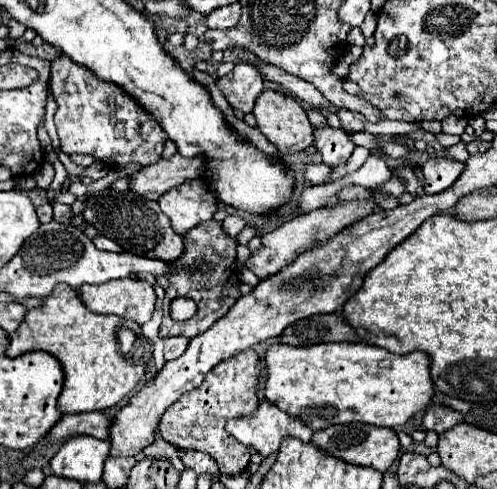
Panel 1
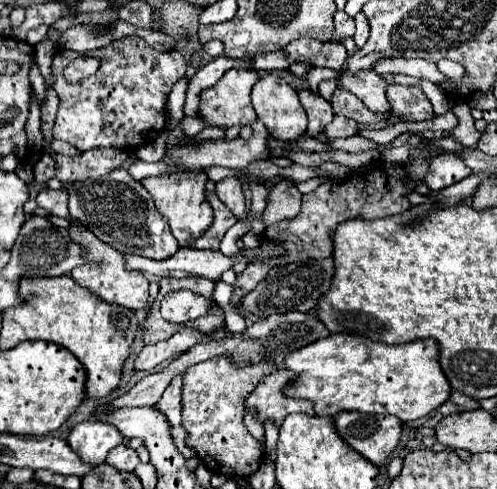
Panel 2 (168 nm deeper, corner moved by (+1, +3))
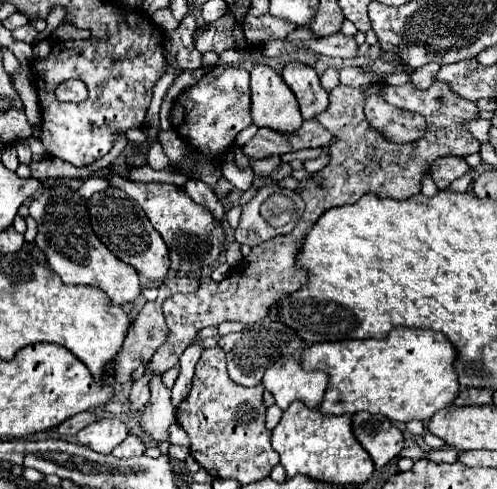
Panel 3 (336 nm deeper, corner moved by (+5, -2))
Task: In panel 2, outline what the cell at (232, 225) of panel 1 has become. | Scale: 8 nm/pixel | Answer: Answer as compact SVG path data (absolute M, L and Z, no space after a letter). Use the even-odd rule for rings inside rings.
M223 178L215 184L215 194L217 198L237 216L237 218L243 218L245 212L247 212L247 206L245 206L245 196L243 196L243 188L241 188L241 182L237 178Z

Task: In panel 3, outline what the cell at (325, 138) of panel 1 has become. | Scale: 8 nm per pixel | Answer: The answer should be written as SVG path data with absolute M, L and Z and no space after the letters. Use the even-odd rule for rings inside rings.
M287 63L283 67L283 81L295 93L303 119L315 119L329 105L329 93L321 89L319 77L313 67Z

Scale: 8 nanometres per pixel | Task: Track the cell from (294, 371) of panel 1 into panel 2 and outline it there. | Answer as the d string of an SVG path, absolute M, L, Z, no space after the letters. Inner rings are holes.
M331 334L291 352L285 366L297 372L297 382L289 386L287 394L291 398L313 400L317 416L357 410L367 414L393 414L401 422L411 422L437 410L451 394L449 380L439 364L439 346L433 338L389 346L365 336Z

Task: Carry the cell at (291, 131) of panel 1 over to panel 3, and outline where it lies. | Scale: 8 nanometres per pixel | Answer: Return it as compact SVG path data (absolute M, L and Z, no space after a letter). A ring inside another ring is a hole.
M255 65L251 71L251 117L257 127L269 127L277 133L293 133L303 123L295 95L289 91L285 81L267 65Z

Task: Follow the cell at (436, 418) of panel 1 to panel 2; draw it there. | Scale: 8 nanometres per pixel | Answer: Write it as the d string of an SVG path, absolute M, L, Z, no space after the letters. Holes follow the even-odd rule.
M451 392L449 400L445 404L441 404L437 410L443 414L443 416L449 416L449 414L455 414L455 412L465 412L465 410L477 410L479 408L479 402L475 398L469 398L461 392Z

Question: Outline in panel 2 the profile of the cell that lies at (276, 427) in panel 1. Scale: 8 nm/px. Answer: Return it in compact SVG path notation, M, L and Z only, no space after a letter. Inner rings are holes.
M277 368L273 374L265 376L259 386L255 388L255 392L247 398L247 408L255 408L257 416L261 422L265 420L275 420L277 426L281 426L281 422L293 414L293 412L305 412L309 416L313 416L313 402L309 400L293 400L289 396L285 396L285 388L289 384L293 384L295 374L287 368Z

